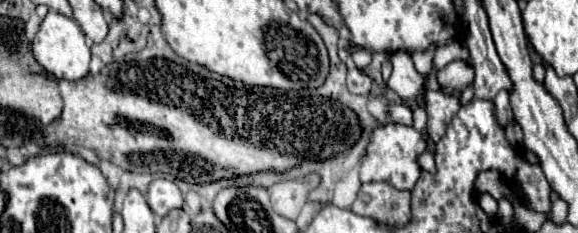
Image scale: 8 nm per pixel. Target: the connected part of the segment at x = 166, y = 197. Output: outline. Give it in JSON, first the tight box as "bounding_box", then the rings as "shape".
{"bounding_box":[147,179,183,215],"shape":[[[155,179],[151,185],[149,185],[149,191],[147,191],[147,203],[149,207],[153,209],[153,213],[157,215],[167,215],[171,209],[177,209],[177,207],[183,207],[183,195],[181,195],[181,189],[169,181],[169,179]]]}

